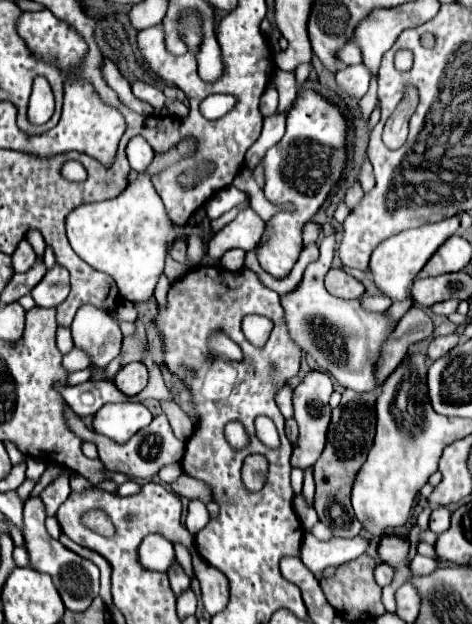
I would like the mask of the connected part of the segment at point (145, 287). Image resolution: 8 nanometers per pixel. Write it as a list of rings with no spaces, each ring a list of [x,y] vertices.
[[[140,135],[132,137],[128,141],[126,155],[128,155],[130,167],[138,171],[140,179],[128,185],[114,199],[100,201],[100,203],[86,203],[86,205],[76,207],[66,219],[66,235],[74,253],[82,261],[86,261],[96,271],[110,275],[116,281],[120,295],[136,303],[136,301],[148,301],[152,297],[154,287],[164,269],[166,245],[170,241],[193,234],[210,237],[210,233],[204,233],[201,226],[174,225],[168,219],[164,203],[160,195],[156,195],[156,189],[150,177],[146,175],[146,167],[150,165],[154,151],[144,137]]]

